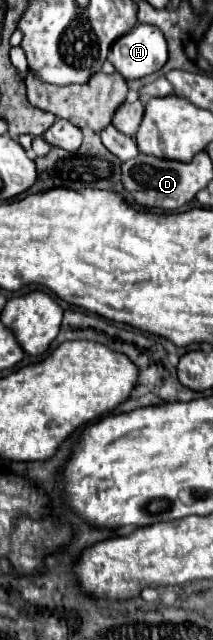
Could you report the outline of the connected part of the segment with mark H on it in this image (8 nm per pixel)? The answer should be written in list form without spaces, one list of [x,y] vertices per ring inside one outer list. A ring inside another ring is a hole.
[[[137,24],[111,46],[107,60],[125,80],[137,80],[163,68],[167,62],[167,42],[157,26]]]

